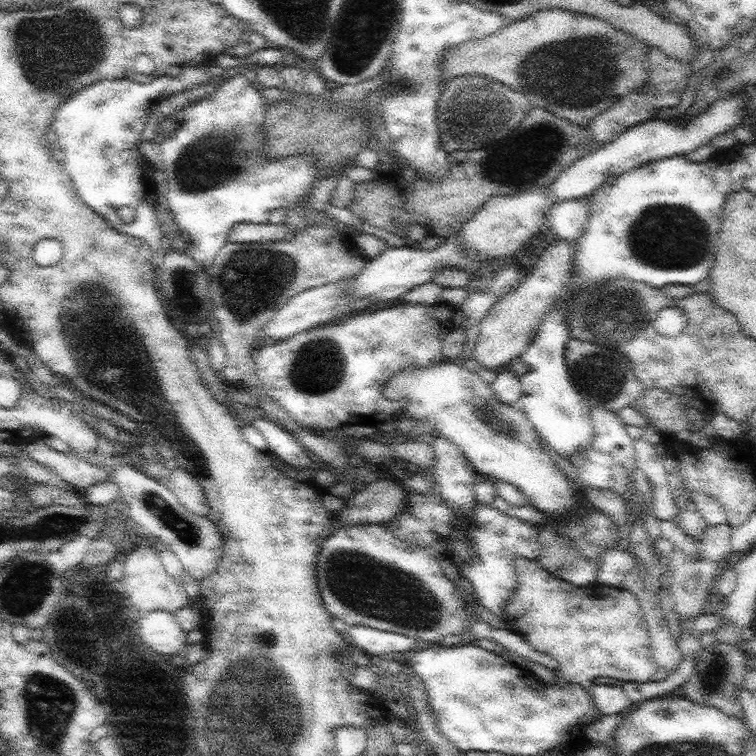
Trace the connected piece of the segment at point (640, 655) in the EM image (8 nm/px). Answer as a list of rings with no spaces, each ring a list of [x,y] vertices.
[[[524,556],[515,558],[518,588],[506,603],[506,621],[513,630],[522,635],[532,647],[555,658],[559,663],[558,674],[568,682],[591,689],[596,678],[604,676],[623,682],[648,682],[659,668],[651,657],[650,635],[644,620],[642,607],[636,594],[621,589],[604,587],[602,583],[594,588],[578,588],[546,571],[537,559]]]

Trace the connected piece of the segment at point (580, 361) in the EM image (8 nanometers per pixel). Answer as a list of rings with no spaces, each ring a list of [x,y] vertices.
[[[572,338],[567,348],[568,373],[574,381],[574,387],[590,403],[591,408],[602,407],[618,412],[626,406],[632,406],[637,398],[646,392],[646,387],[636,379],[628,357],[621,353],[608,351],[598,343],[590,343]]]

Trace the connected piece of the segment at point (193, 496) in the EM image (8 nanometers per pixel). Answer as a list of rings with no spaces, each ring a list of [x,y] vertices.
[[[172,467],[173,473],[169,478],[169,487],[172,492],[189,511],[197,515],[208,515],[210,505],[206,500],[203,486],[198,482],[198,479],[188,470],[184,470],[184,468]]]

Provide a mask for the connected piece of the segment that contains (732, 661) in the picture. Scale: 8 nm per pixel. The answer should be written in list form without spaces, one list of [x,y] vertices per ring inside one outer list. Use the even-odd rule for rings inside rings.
[[[716,643],[703,648],[701,654],[695,662],[694,674],[680,686],[684,692],[679,693],[695,703],[715,706],[728,716],[745,718],[737,686],[743,686],[747,667],[754,661],[746,646]]]

